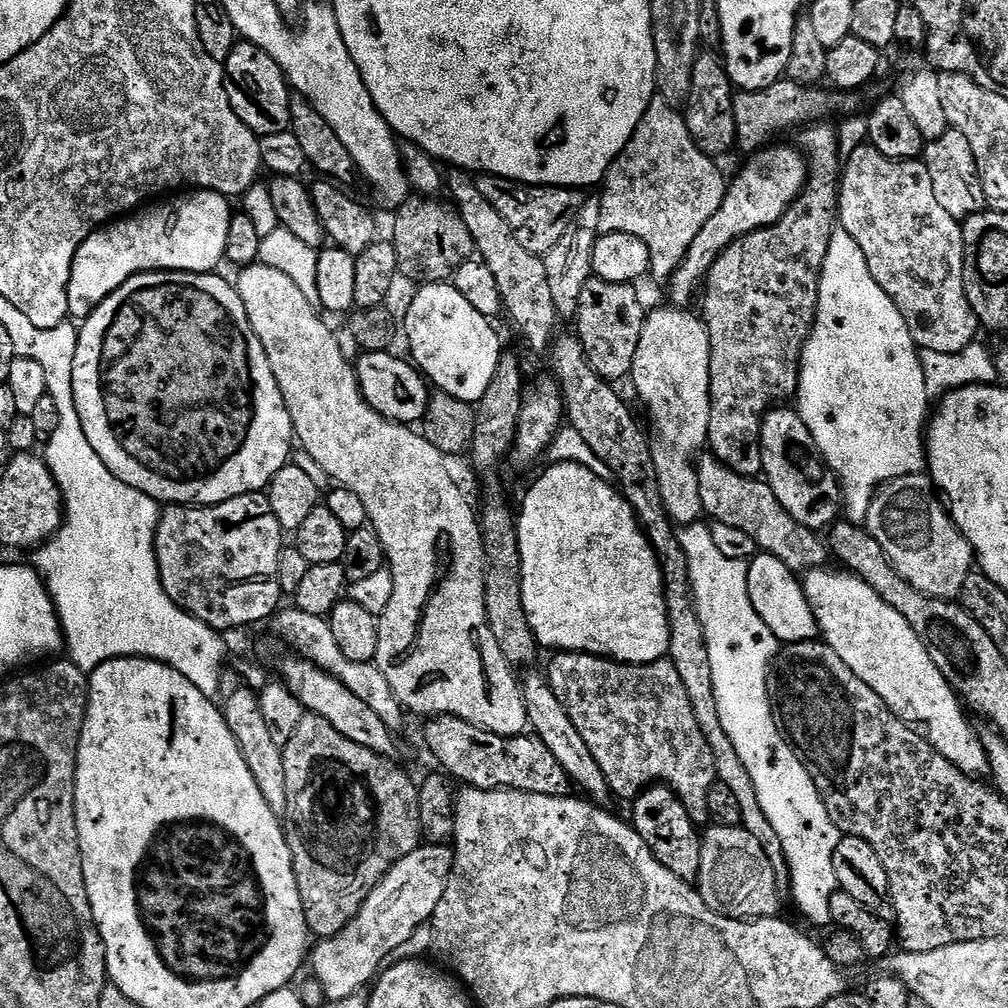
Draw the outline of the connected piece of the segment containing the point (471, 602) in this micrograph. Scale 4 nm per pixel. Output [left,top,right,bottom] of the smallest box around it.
[234,264,529,736]

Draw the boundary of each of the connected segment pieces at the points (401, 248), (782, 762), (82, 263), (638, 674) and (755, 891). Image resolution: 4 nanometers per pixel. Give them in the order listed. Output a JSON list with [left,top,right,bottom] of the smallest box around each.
[[390,194,476,286],[676,522,842,929],[68,188,234,321],[546,652,718,826],[694,826,782,920]]

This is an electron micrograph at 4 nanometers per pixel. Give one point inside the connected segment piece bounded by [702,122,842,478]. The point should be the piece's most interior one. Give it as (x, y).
(761, 295)

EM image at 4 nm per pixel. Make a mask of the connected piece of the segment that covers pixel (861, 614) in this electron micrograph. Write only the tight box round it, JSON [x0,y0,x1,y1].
[802,566,988,777]

